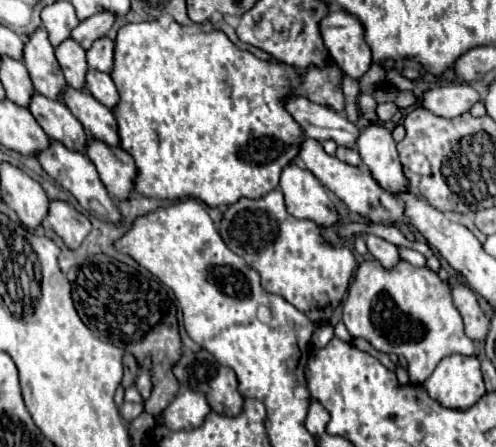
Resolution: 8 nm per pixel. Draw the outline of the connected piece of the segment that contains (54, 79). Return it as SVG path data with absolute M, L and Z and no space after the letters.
M38 27L32 35L28 35L28 41L24 43L24 65L36 91L60 99L60 91L66 81L44 27Z

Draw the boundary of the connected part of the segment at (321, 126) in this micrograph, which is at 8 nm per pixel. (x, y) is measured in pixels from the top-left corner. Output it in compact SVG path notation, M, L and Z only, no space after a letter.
M298 95L298 97L286 97L284 99L286 111L294 117L294 121L302 127L304 135L314 137L314 139L334 139L338 145L348 145L354 147L358 127L344 119L344 115L312 103L310 99Z

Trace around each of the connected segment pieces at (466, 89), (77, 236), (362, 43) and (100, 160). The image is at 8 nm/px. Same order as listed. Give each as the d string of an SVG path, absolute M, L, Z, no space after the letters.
M452 83L436 89L426 89L418 99L420 107L440 117L462 115L476 101L480 101L480 95L468 83Z
M50 199L48 223L54 229L54 233L70 249L76 249L84 241L84 237L90 233L90 229L92 229L88 217L84 217L70 203L60 201L60 199Z
M344 9L332 11L320 21L320 31L330 55L348 77L360 79L370 69L372 51L364 39L364 25L356 15Z
M88 137L86 157L96 165L104 187L114 199L128 199L132 195L136 165L124 149Z

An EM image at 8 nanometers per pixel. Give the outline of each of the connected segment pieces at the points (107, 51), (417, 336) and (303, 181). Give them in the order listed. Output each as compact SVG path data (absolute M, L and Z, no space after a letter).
M100 37L86 51L86 61L88 61L88 65L92 69L110 73L110 69L112 69L112 55L114 55L114 41L110 37Z
M362 261L356 269L352 285L348 287L348 299L344 303L344 325L352 337L370 341L378 351L402 355L406 359L412 383L424 383L442 357L448 357L452 353L474 355L474 345L466 337L462 317L454 307L450 285L444 283L428 267L414 267L408 261L398 261L392 269L382 267L378 261Z
M288 163L282 169L280 189L290 215L298 219L312 219L320 227L332 227L338 223L338 213L330 193L308 169Z

